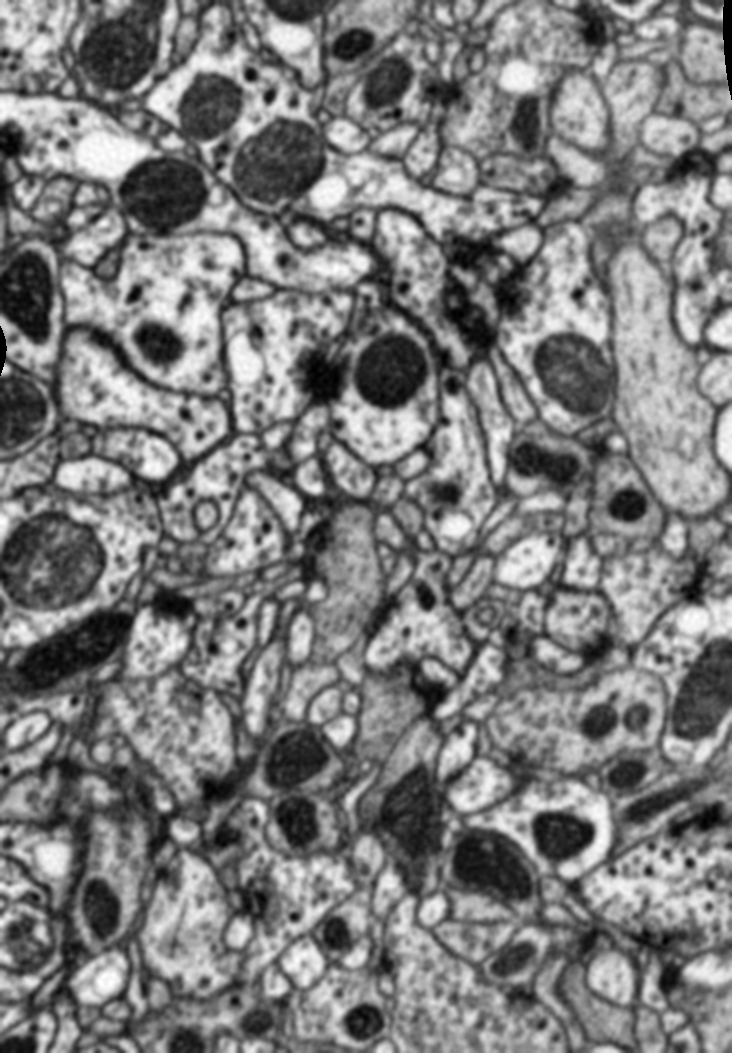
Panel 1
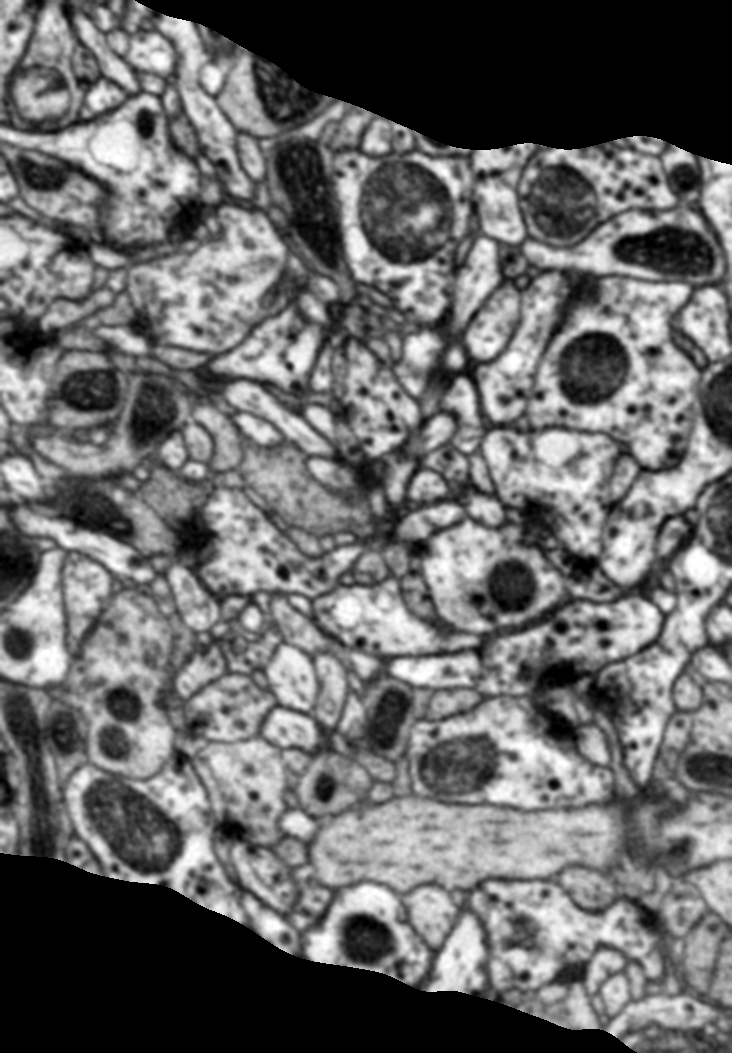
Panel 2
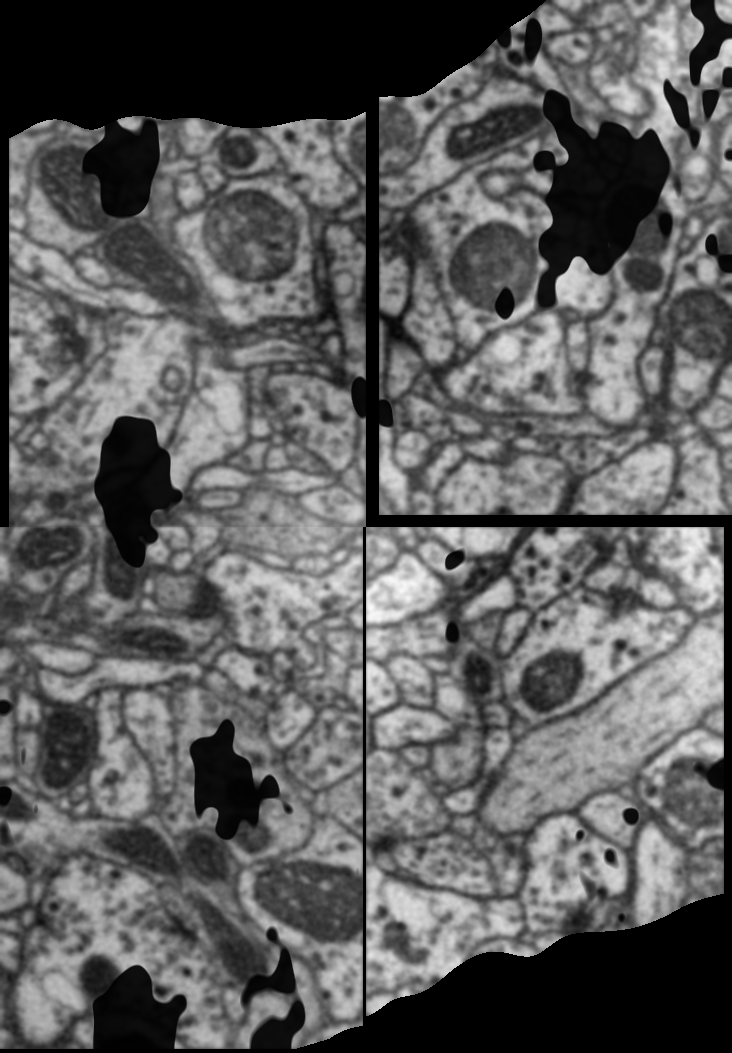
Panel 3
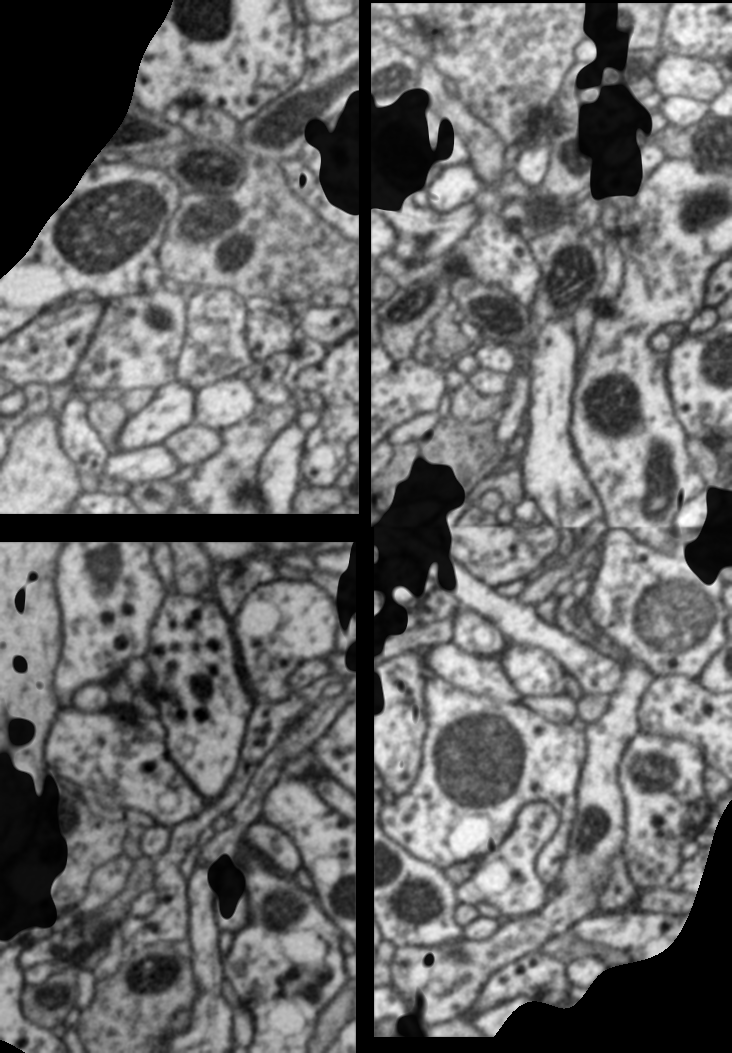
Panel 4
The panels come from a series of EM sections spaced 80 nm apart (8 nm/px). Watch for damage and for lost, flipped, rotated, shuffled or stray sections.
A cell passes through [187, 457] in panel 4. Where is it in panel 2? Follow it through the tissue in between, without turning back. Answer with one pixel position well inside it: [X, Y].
[333, 687]

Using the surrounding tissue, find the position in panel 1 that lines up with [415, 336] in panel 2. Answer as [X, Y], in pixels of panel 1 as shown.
[169, 523]

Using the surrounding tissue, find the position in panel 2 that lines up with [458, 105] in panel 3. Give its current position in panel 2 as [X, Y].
[640, 212]

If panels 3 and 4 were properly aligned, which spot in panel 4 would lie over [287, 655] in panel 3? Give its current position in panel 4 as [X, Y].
[312, 368]

